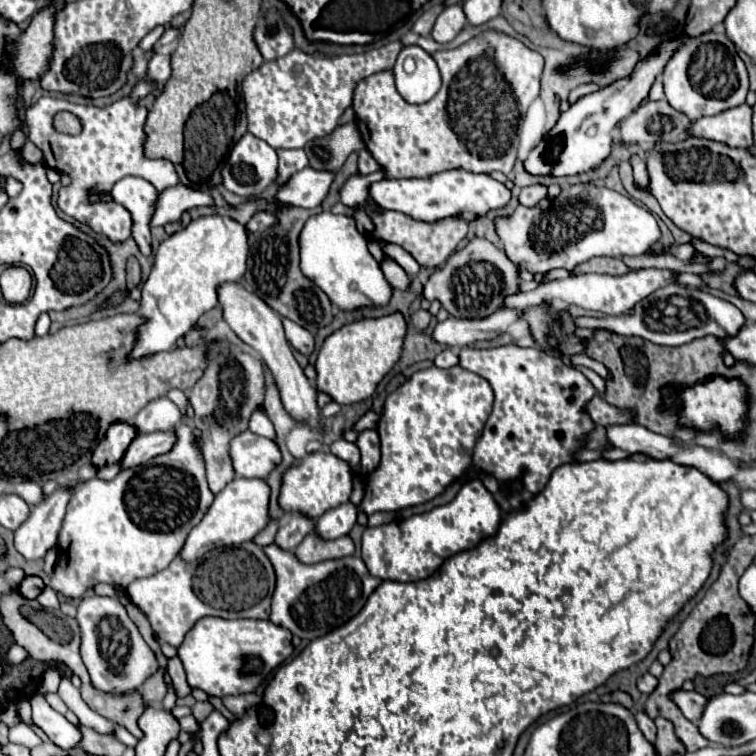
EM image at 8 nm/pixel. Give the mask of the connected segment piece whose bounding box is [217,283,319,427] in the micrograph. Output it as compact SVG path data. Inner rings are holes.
M225 283L217 287L217 297L219 297L219 307L223 311L223 319L227 321L227 325L237 333L237 337L245 343L249 343L251 347L255 347L265 365L273 371L275 383L281 391L281 401L287 409L287 413L295 419L299 419L301 423L309 423L311 427L317 423L319 419L319 409L317 409L317 401L315 401L315 387L309 383L309 379L305 377L303 369L299 367L299 363L295 361L289 341L285 339L285 331L281 325L281 317L269 309L269 305L265 305L265 301L261 301L255 293L249 293L243 283Z

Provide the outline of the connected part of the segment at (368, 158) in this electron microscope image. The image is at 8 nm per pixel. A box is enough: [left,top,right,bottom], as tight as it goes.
[359,149,381,175]

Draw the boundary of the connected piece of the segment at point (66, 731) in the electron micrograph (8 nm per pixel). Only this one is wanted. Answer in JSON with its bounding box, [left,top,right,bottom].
[31,693,83,749]

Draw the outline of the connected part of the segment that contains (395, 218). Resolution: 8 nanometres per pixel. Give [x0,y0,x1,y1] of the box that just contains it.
[369,211,467,267]

